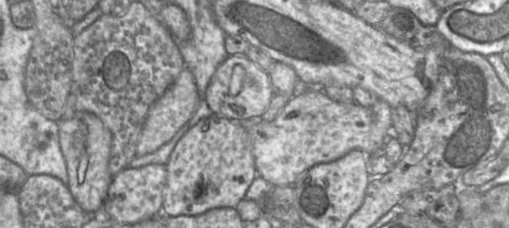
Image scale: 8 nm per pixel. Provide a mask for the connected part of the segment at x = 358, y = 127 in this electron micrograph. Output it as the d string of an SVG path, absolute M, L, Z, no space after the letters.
M318 89L291 97L272 121L261 117L238 121L252 139L257 175L274 186L293 186L309 168L335 161L352 150L361 150L371 157L382 152L387 141L373 122L370 108L356 102L333 101Z

